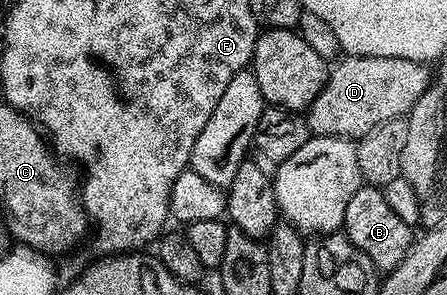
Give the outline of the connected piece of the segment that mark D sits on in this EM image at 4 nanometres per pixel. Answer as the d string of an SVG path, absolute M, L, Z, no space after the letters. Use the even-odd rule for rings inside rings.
M348 55L335 66L329 70L324 88L306 112L308 130L313 136L338 135L359 141L378 125L407 116L418 97L428 91L430 82L430 71L425 64L398 57Z

